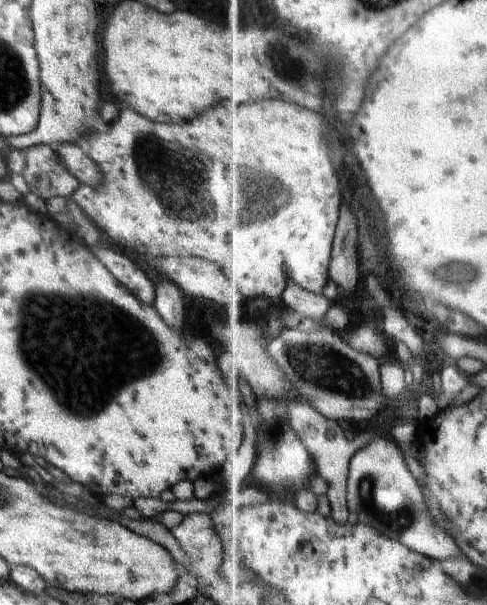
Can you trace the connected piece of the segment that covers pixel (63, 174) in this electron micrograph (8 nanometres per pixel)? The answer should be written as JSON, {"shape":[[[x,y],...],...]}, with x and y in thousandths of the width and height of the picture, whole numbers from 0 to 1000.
{"shape":[[[101,240],[51,245],[49,260],[53,279],[45,291],[60,314],[82,329],[97,331],[107,324],[142,327],[164,309],[164,299],[136,279],[113,246]]]}

